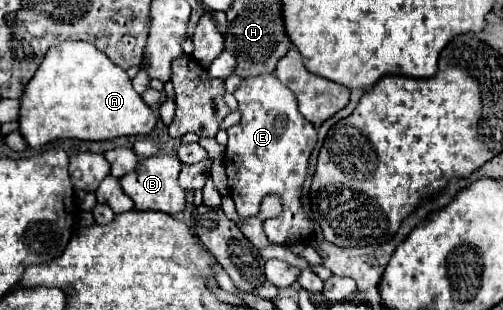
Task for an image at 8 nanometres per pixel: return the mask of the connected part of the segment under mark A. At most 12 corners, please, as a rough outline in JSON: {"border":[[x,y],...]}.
{"border":[[86,41],[48,49],[20,97],[20,135],[148,135],[156,115]]}

